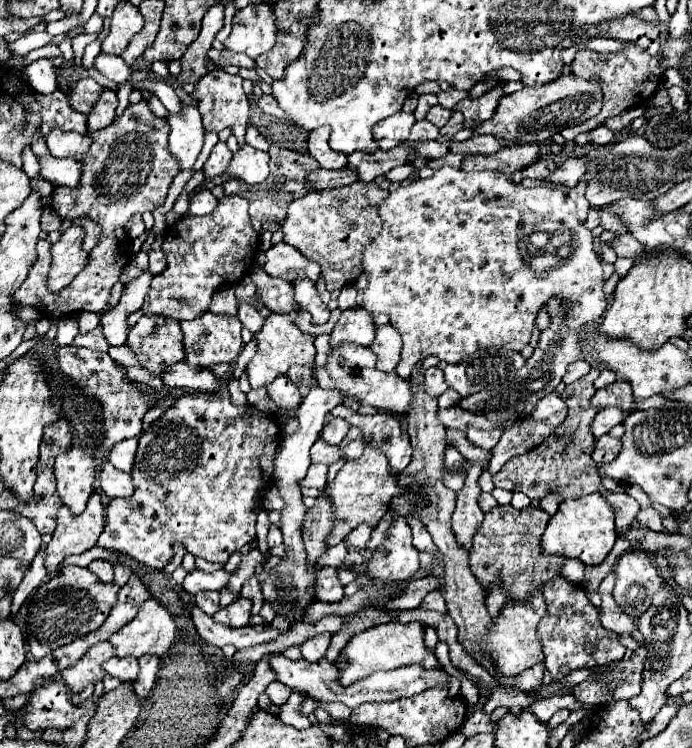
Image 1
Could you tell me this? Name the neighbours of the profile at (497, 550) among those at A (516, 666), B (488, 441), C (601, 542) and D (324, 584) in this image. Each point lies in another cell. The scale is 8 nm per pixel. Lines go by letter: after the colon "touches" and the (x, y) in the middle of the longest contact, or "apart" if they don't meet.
A: touches (515, 602)
B: apart
C: touches (543, 548)
D: apart

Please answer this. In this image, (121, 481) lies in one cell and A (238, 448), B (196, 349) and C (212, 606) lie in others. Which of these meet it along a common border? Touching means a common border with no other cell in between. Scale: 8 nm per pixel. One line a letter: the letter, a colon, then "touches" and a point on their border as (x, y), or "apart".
A: touches (131, 493)
B: apart
C: apart

